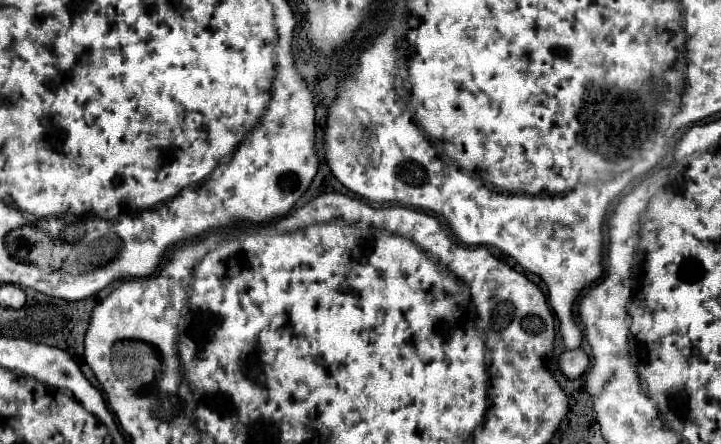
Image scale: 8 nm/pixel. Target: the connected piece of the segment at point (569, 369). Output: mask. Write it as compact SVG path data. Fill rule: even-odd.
M582 348L566 350L560 356L560 368L568 378L580 378L588 370L588 364L590 364L590 358Z

